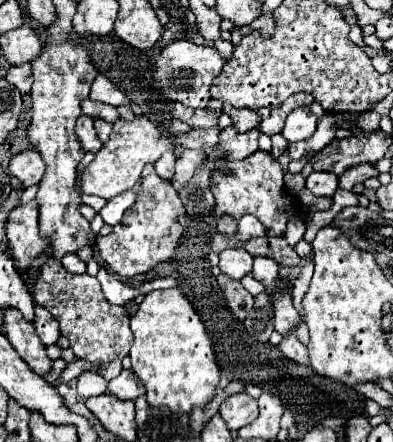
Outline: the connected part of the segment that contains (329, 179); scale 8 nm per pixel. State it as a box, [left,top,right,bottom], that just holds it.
[306,171,338,197]

